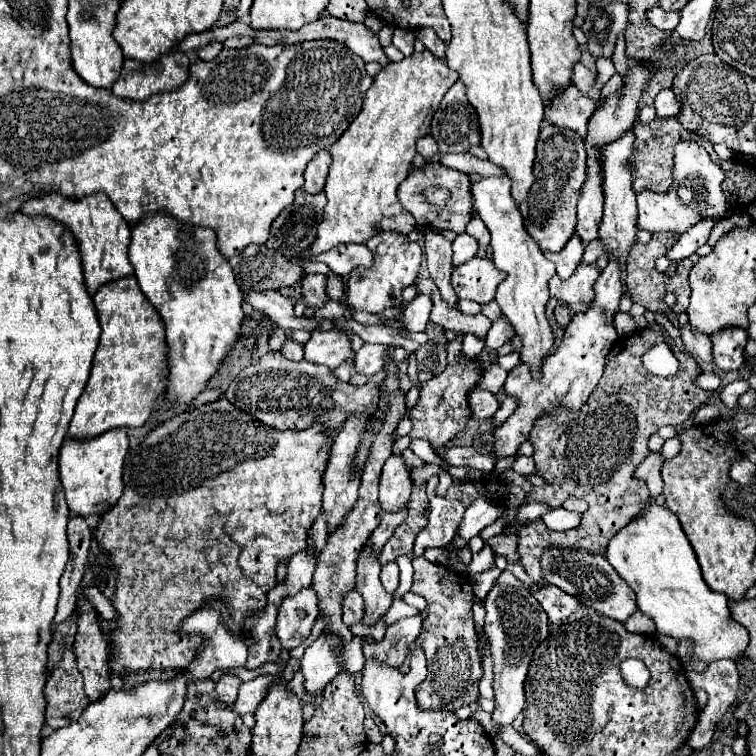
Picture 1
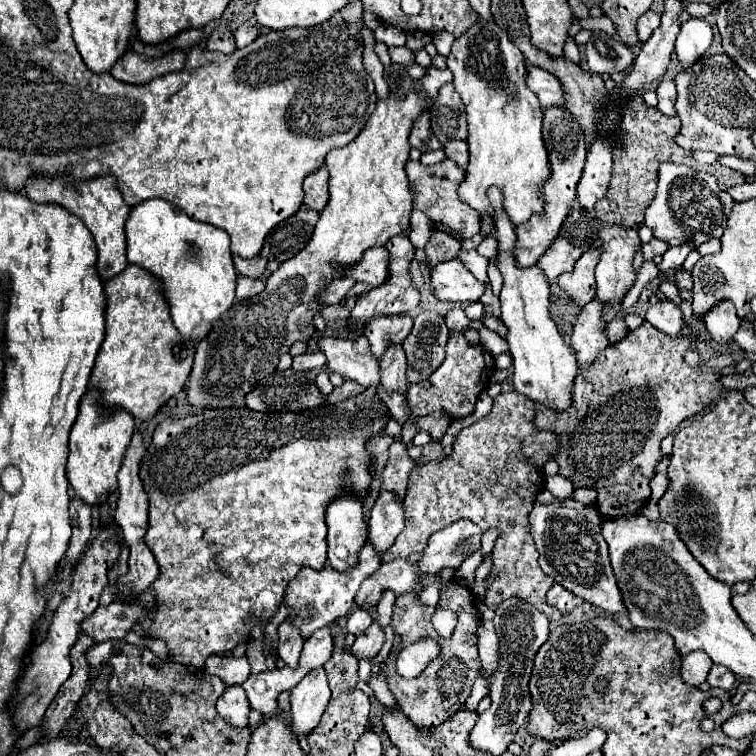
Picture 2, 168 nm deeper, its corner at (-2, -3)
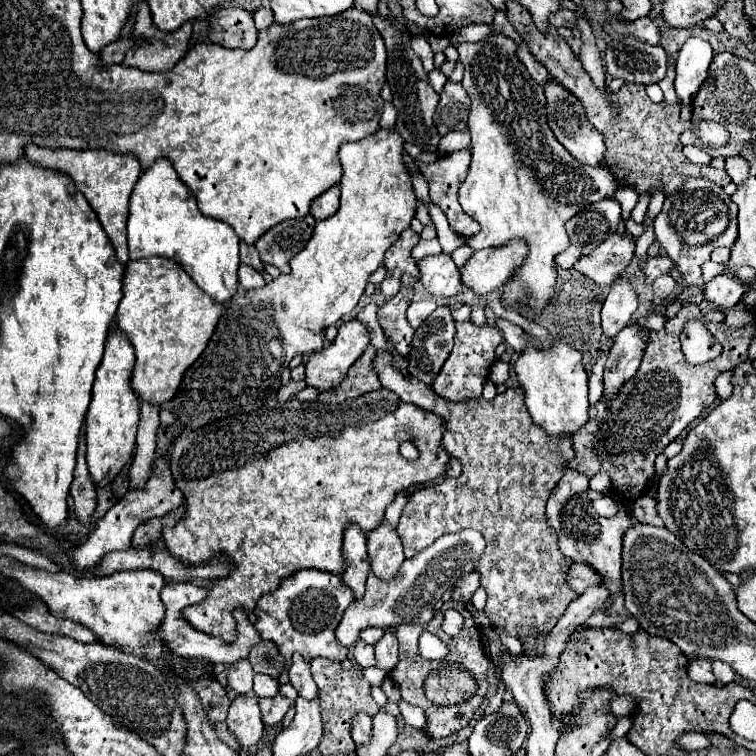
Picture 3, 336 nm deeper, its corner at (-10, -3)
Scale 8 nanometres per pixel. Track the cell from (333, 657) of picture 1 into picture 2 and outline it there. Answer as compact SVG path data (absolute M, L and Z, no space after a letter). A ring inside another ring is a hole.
M316 668L306 674L298 682L298 686L290 692L290 732L294 732L296 738L308 736L320 722L320 716L326 710L328 704L328 684L326 684L326 672L324 668Z

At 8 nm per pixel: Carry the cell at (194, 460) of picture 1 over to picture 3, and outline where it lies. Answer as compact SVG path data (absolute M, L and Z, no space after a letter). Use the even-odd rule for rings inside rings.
M380 388L346 400L344 404L288 400L272 408L218 420L174 438L170 472L186 498L186 512L176 526L162 530L164 546L174 558L188 564L204 564L220 552L230 558L234 566L228 576L212 582L206 600L182 610L182 616L190 626L230 644L238 634L234 620L236 608L242 608L252 616L262 594L276 590L282 578L302 568L334 574L344 572L342 532L348 522L360 524L364 532L374 530L384 520L386 506L400 490L444 476L450 456L440 446L444 432L442 418L406 402L398 402L392 410L390 396L392 392ZM410 438L416 438L412 442L420 450L418 460L406 460L398 450L400 442Z

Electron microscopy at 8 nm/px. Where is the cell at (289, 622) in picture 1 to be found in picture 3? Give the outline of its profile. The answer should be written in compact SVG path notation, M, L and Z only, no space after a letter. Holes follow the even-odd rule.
M298 652L292 656L292 664L290 664L288 676L290 676L292 686L298 690L298 694L302 698L306 698L306 700L316 698L318 688L316 688L312 676L310 676L310 664L306 664L306 660L302 660L302 656L298 656Z

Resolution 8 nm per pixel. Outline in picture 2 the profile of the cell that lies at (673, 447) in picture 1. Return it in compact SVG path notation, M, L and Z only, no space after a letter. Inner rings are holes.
M662 472L662 474L656 474L650 482L650 490L652 490L652 496L650 496L650 502L658 502L660 496L666 492L666 486L668 486L668 476Z

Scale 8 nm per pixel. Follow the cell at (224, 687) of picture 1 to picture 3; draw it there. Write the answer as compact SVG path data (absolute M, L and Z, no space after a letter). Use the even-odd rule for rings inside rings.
M238 694L228 708L228 728L236 734L238 742L242 744L240 750L248 750L258 744L264 724L258 708L258 700L248 694Z

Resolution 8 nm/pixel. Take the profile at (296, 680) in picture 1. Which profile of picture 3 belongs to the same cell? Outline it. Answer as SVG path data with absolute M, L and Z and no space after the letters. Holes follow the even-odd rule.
M278 694L278 696L274 696L274 698L264 698L264 700L260 698L258 704L260 704L260 710L262 710L262 720L264 720L264 724L266 724L266 726L276 726L276 724L282 722L284 714L294 706L294 700Z

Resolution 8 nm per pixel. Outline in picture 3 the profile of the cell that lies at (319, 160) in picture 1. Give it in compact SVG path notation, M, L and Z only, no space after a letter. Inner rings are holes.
M334 184L332 188L328 188L324 194L320 194L312 206L310 206L310 214L316 216L316 220L322 220L322 218L328 218L332 216L340 206L340 186Z

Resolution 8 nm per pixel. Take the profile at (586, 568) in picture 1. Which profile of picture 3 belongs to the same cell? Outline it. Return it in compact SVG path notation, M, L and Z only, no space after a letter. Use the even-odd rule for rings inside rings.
M568 468L548 498L546 522L558 536L560 552L572 562L590 564L590 568L594 568L594 572L598 572L602 580L606 580L606 588L610 588L610 594L618 594L622 590L620 580L622 534L626 532L626 528L630 528L632 518L624 506L620 506L618 514L610 520L598 516L590 506L590 500L586 498L586 490L588 490L588 478Z

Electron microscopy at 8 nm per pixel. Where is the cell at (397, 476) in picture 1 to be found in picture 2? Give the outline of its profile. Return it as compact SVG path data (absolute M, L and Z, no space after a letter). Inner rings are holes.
M382 490L368 520L368 542L374 546L374 552L382 556L396 540L396 536L404 528L404 516L402 516L402 502L396 498L396 494Z

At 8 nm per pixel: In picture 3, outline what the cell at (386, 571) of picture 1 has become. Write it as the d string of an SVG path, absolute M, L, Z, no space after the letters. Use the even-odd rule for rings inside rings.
M386 628L384 636L378 640L378 644L374 648L376 648L376 660L378 660L376 666L390 672L398 664L398 640L396 640L396 634L390 628Z

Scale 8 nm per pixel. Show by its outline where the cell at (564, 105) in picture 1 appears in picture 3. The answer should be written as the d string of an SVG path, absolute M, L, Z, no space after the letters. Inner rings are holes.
M520 44L518 46L518 56L520 56L520 60L524 62L524 66L530 70L530 74L532 74L532 78L536 80L536 82L540 82L542 86L550 80L550 74L546 72L546 68L538 62L538 60L534 60L534 56L528 52L528 48L524 46L524 44Z

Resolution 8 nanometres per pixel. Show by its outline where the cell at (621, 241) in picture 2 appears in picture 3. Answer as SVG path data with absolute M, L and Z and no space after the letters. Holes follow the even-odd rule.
M618 276L612 282L610 294L602 306L602 330L614 338L622 328L628 326L632 314L638 308L638 294L630 284L628 276Z

